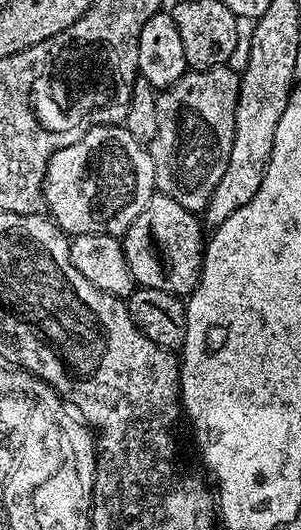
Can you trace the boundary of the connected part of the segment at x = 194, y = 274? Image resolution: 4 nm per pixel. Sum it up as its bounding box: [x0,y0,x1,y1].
[121,192,205,299]

